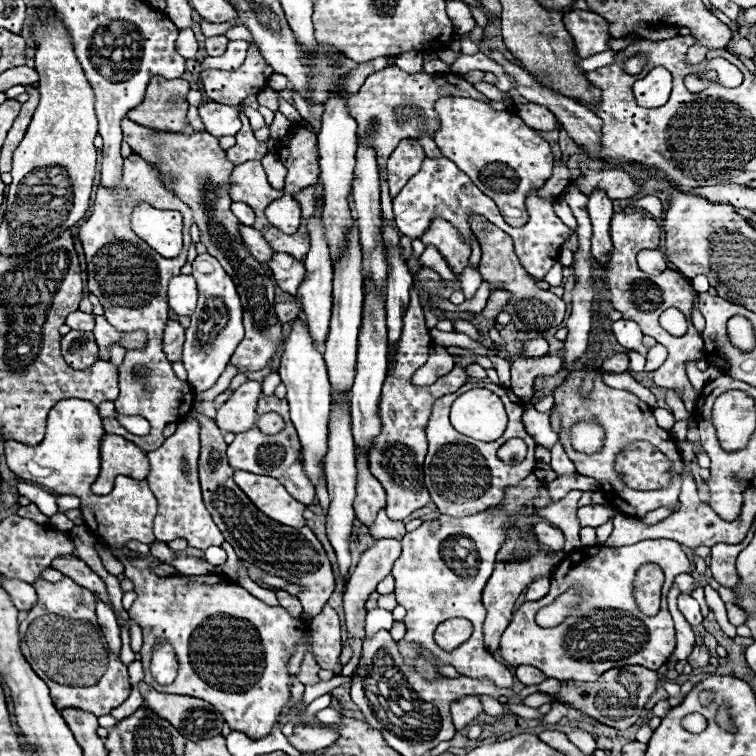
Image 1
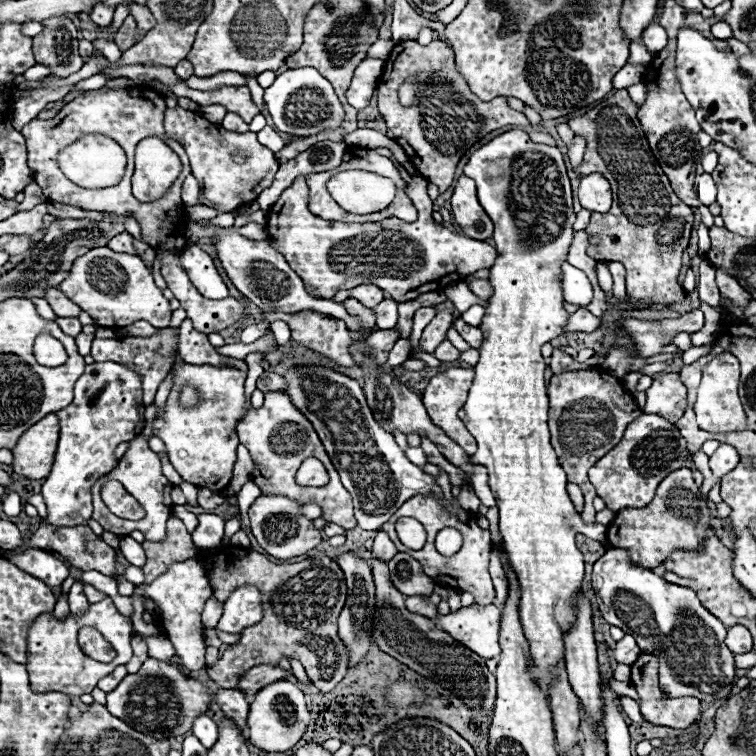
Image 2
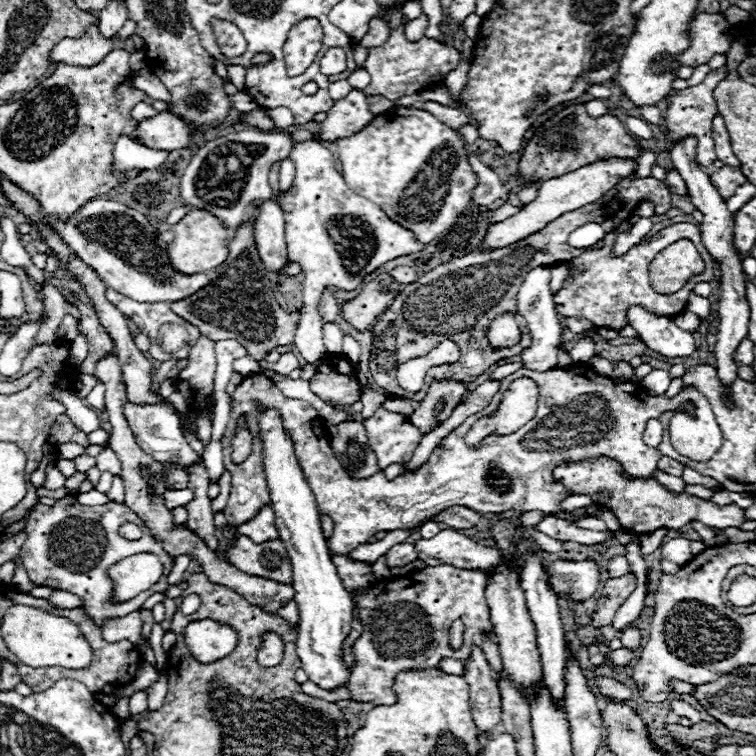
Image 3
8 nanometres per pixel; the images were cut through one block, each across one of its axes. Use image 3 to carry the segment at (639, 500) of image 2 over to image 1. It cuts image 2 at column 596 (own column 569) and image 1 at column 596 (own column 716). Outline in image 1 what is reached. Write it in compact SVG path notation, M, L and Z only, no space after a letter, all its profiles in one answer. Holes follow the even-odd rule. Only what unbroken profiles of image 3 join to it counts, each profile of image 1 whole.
M590 504L578 508L577 518L581 527L590 526L597 528L602 524L612 520L616 516L616 510L602 506L602 504Z

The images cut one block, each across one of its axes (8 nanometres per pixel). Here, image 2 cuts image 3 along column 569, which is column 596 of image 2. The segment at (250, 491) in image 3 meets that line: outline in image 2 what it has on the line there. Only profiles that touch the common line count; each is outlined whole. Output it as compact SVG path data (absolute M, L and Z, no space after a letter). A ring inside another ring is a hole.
M580 370L580 372L566 372L552 376L548 384L548 398L550 398L550 414L548 426L552 432L552 446L558 454L560 466L568 474L568 482L578 484L584 492L586 506L582 518L586 522L594 520L594 506L592 500L596 498L596 488L588 480L588 470L600 456L608 454L620 440L626 426L642 416L642 410L636 406L630 392L626 392L610 374L602 374L600 370Z

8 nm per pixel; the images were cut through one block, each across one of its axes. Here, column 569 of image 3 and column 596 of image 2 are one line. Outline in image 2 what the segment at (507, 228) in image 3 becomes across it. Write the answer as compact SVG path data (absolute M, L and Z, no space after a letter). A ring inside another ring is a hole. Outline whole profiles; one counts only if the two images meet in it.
M588 174L580 180L578 200L582 208L590 212L608 212L612 206L612 192L610 184L600 174Z

